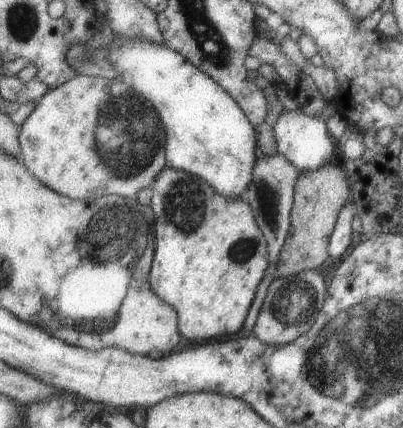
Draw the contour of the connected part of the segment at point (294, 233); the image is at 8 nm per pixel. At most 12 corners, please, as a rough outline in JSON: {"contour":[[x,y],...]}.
{"contour":[[328,162],[299,172],[274,278],[321,269],[349,200]]}

